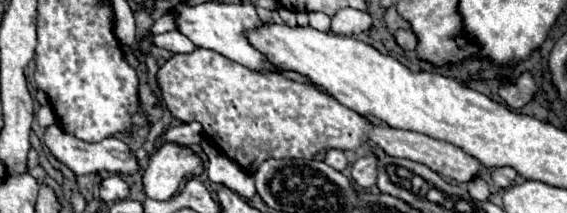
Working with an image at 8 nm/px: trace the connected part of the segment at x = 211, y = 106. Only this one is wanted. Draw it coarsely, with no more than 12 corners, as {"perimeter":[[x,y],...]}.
{"perimeter":[[212,50],[158,70],[176,118],[250,174],[374,142],[468,182],[448,142],[372,126],[330,94]]}

